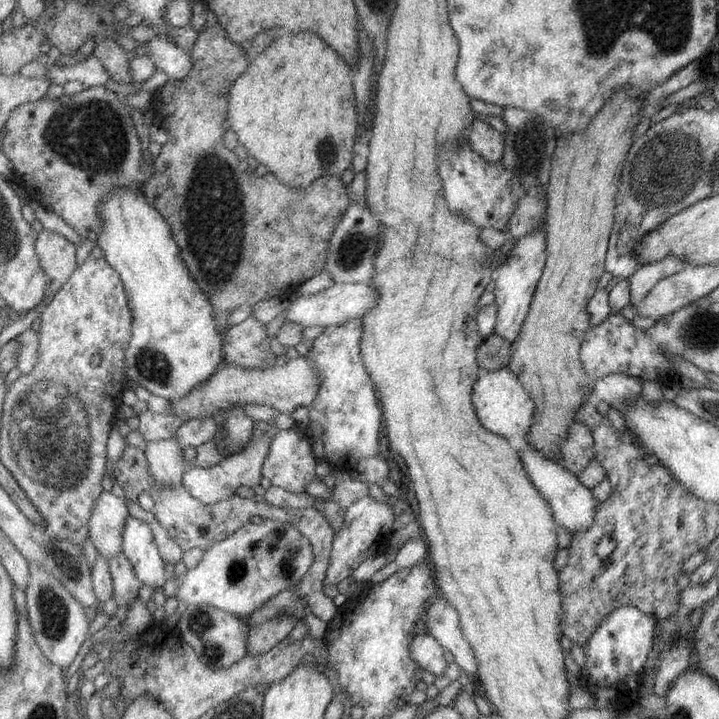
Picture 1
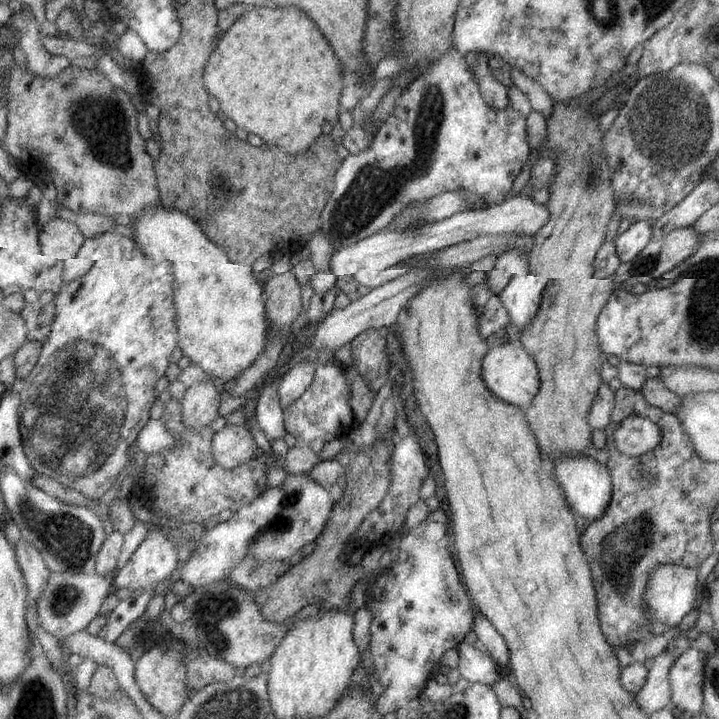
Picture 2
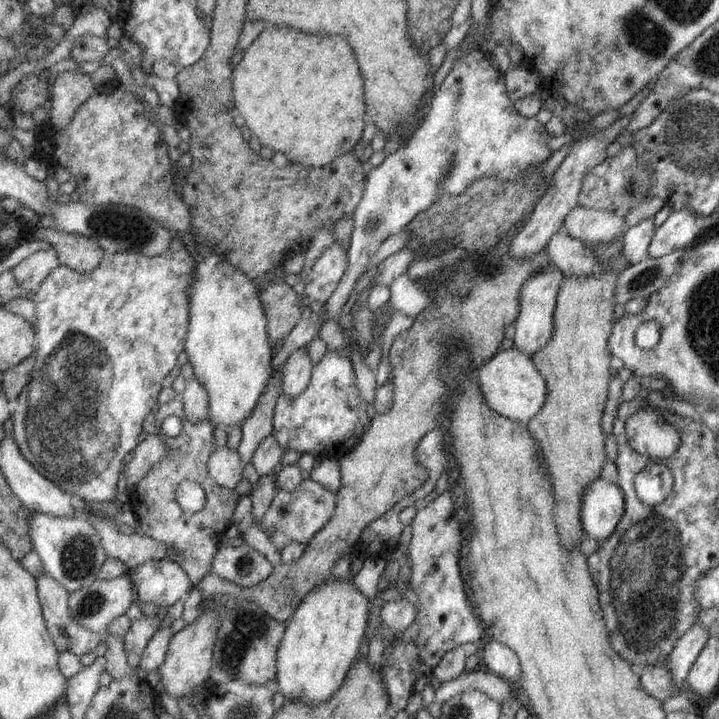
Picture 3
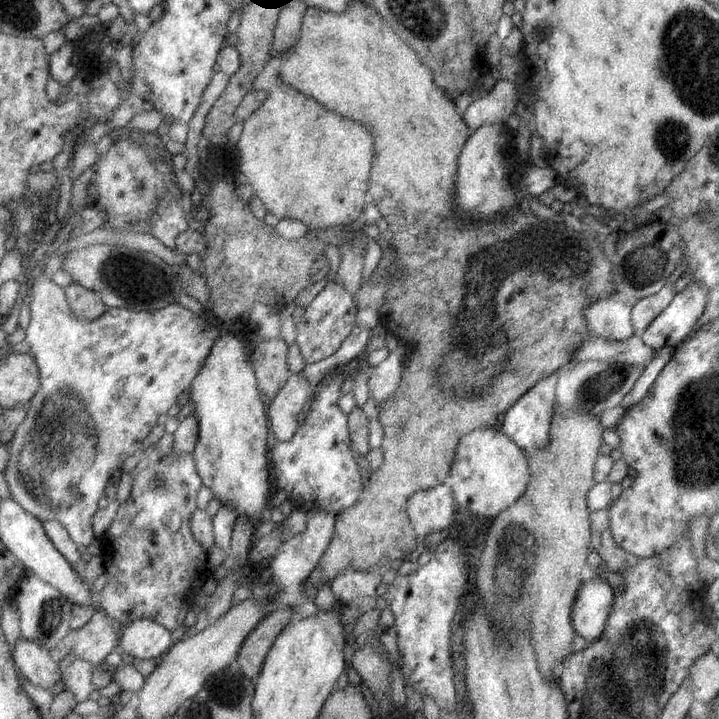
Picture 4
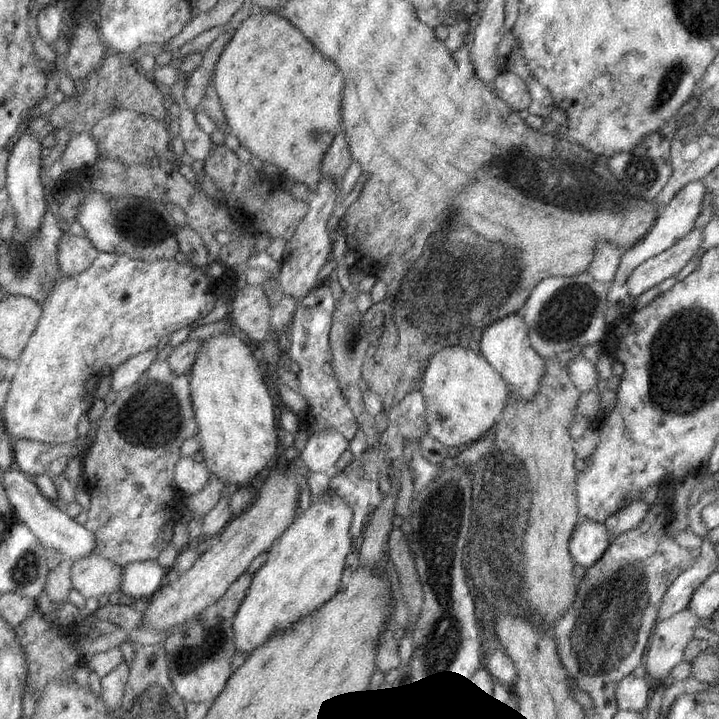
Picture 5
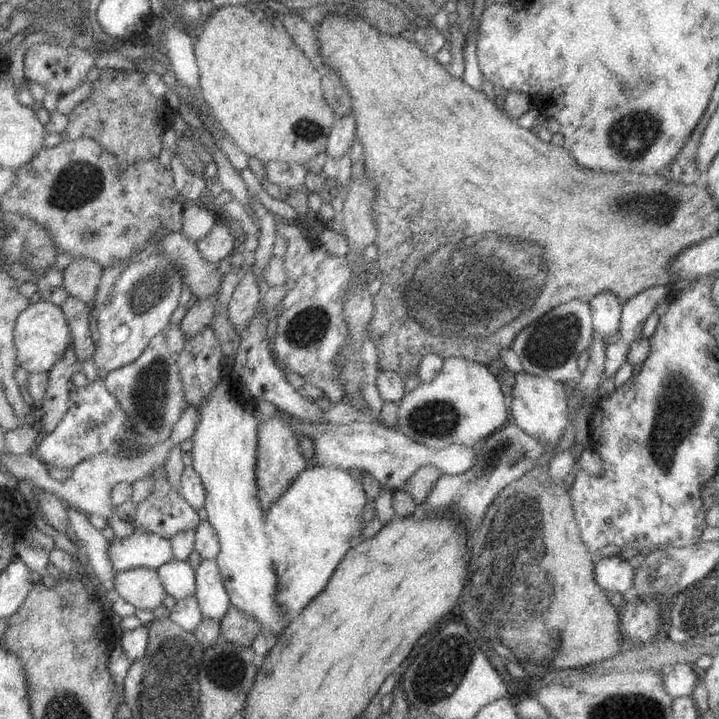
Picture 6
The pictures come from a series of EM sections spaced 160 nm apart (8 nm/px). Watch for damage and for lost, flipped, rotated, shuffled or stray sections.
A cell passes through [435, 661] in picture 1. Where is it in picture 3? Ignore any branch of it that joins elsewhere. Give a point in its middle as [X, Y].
[497, 689]

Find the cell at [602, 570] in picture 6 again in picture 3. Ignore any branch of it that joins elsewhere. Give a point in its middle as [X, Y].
[603, 505]

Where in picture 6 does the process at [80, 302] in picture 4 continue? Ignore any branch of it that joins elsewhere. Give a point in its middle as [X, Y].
[81, 279]

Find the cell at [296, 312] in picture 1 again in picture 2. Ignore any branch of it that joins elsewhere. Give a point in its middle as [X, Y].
[519, 215]

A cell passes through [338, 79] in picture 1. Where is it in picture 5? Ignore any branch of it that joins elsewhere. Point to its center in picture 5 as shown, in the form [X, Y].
[280, 97]

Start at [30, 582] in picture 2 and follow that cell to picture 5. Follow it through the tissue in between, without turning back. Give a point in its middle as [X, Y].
[13, 607]

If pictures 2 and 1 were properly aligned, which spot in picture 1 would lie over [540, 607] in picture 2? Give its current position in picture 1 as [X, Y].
[512, 636]

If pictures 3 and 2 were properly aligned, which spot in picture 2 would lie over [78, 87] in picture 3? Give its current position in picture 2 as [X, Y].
[50, 79]

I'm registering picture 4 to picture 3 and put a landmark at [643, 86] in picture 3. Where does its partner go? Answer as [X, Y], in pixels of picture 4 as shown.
[654, 175]

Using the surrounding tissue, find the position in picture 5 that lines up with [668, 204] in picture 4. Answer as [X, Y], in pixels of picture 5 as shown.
[659, 123]

